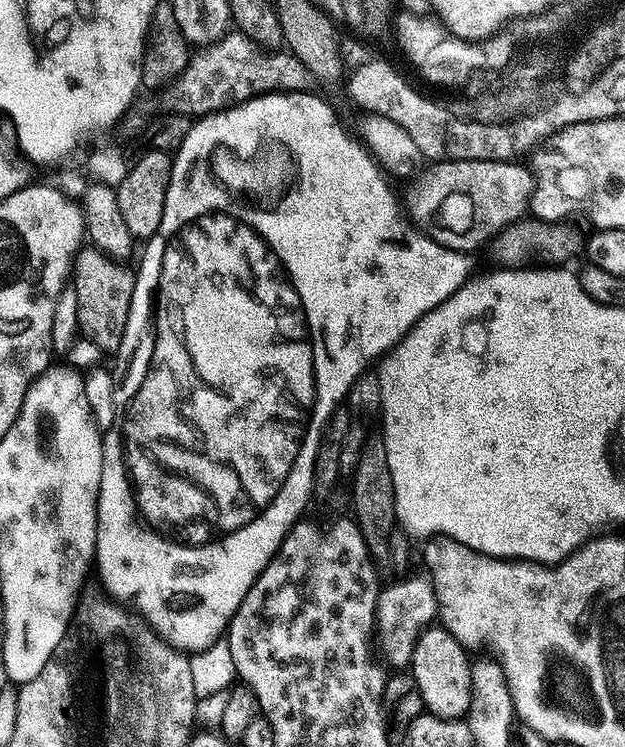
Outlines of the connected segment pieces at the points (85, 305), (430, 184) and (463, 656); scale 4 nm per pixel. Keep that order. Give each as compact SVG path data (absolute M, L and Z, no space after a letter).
M84 246L76 253L70 273L70 287L77 292L79 331L92 339L104 354L115 354L119 350L126 331L136 273L124 264L127 263L109 256L95 246Z
M442 160L429 163L407 181L409 184L404 196L402 192L403 211L413 225L428 224L427 235L443 248L451 248L456 254L472 254L475 248L491 241L503 228L515 223L529 211L532 173L519 164L506 160Z
M429 626L416 640L410 675L424 699L424 707L431 715L447 720L467 717L472 701L472 664L469 653L443 626Z

